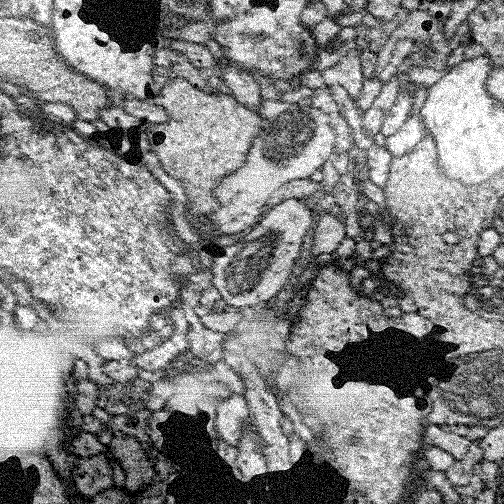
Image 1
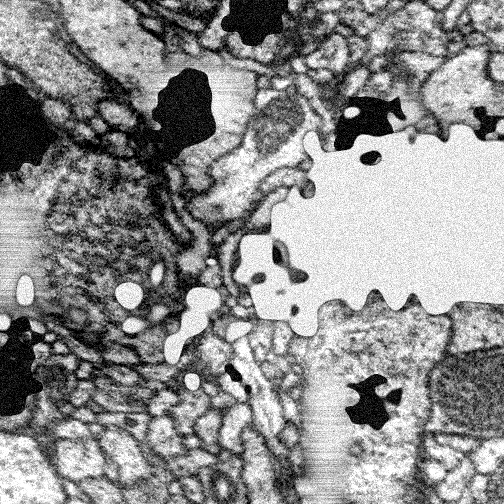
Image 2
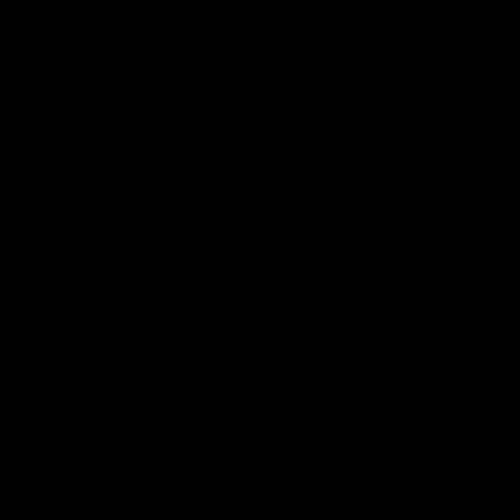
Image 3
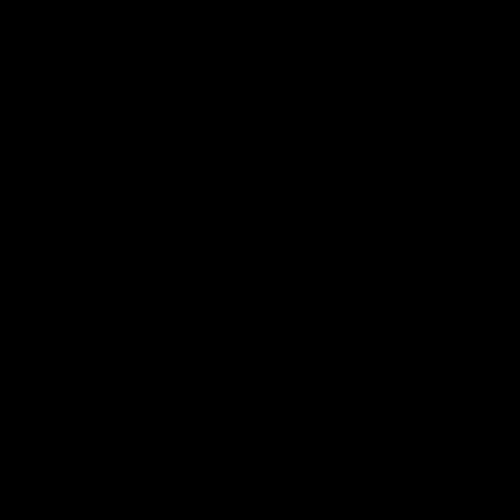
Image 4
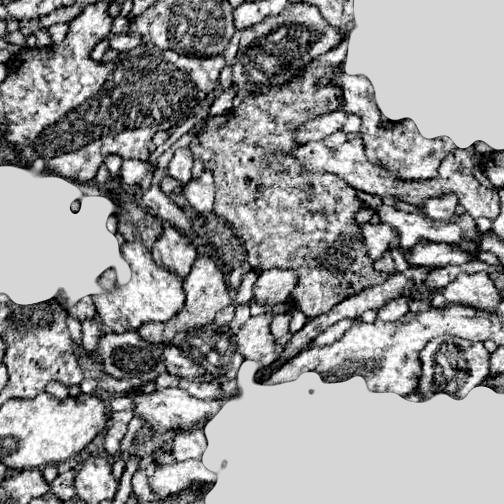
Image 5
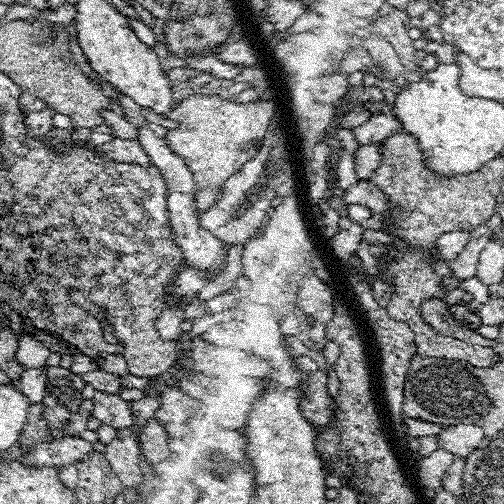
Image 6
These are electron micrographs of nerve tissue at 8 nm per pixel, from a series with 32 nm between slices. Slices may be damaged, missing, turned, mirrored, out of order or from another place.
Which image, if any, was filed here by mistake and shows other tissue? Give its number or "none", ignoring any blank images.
5

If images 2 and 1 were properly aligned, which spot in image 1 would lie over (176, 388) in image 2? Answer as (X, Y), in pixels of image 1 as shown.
(165, 378)

